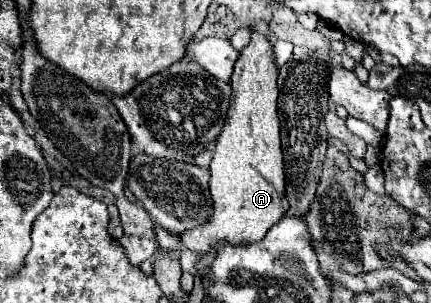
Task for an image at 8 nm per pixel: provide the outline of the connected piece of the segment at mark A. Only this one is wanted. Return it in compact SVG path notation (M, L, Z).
M255 32L251 44L235 62L231 78L233 96L225 126L215 142L209 188L213 194L213 216L207 224L179 236L183 246L195 254L207 254L211 246L249 244L261 240L289 208L285 198L285 166L279 142L277 118L277 68L273 64L269 36Z

